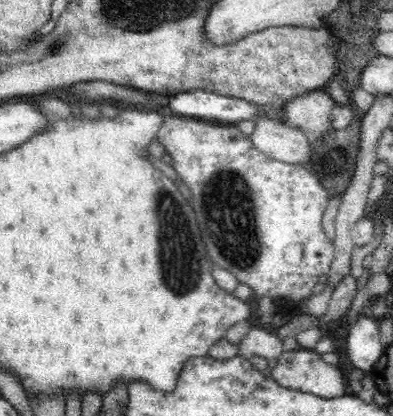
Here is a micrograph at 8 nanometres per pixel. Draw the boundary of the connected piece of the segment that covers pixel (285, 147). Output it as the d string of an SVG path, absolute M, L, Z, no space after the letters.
M262 116L255 121L250 138L264 155L282 163L306 165L310 161L311 137L284 121Z

